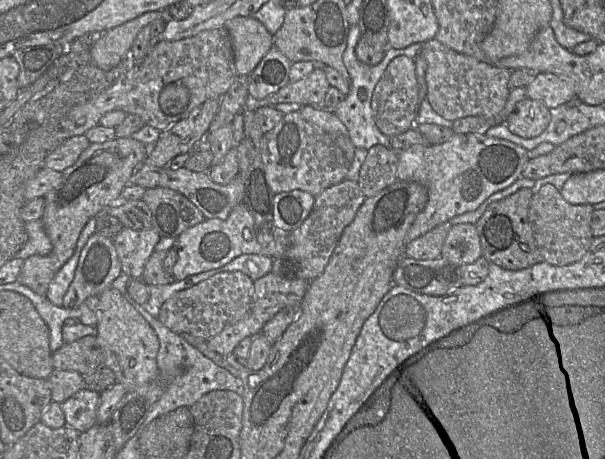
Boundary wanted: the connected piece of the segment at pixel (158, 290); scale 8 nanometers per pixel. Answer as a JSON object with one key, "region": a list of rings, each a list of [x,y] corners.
{"region":[[[220,267],[189,276],[182,280],[176,280],[167,285],[148,285],[150,298],[147,303],[142,305],[151,315],[158,317],[162,305],[174,294],[200,283],[201,278],[209,278],[216,273],[220,273]]]}

